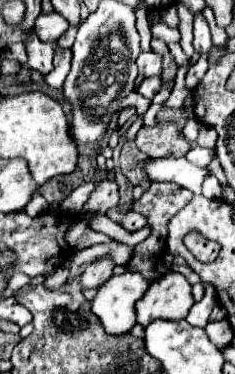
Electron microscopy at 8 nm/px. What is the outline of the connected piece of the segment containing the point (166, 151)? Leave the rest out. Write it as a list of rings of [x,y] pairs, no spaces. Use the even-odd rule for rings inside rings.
[[[164,122],[154,128],[140,128],[136,136],[136,146],[150,158],[184,156],[190,150],[190,144],[178,134],[172,122]]]

